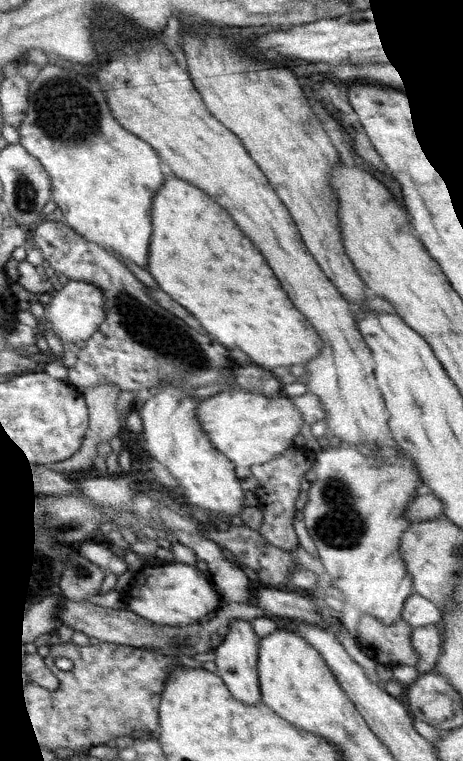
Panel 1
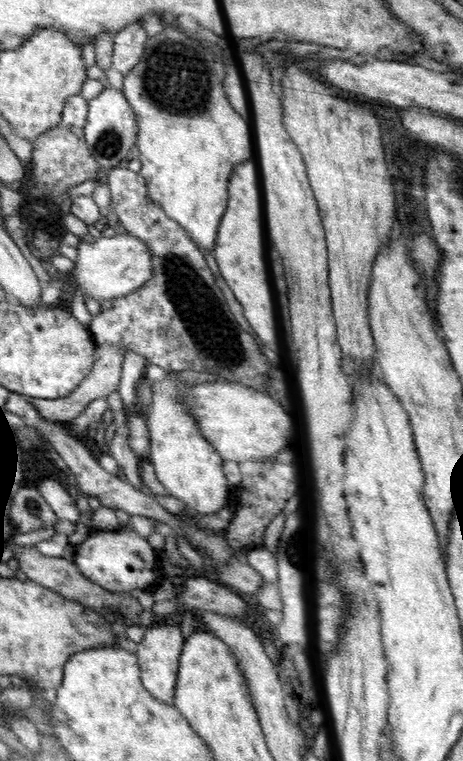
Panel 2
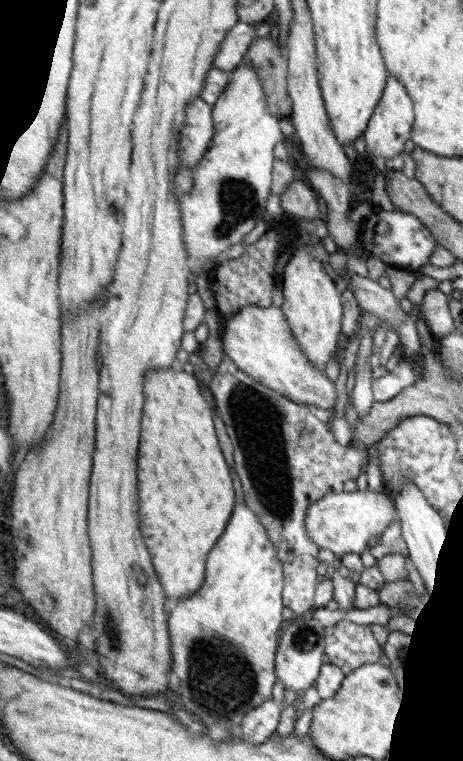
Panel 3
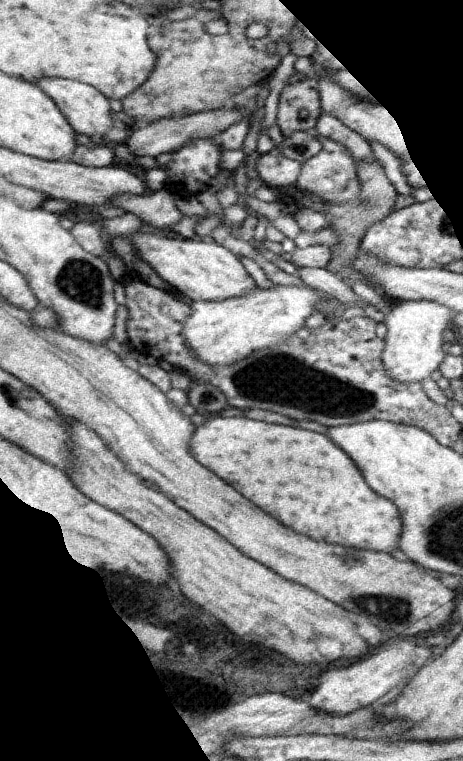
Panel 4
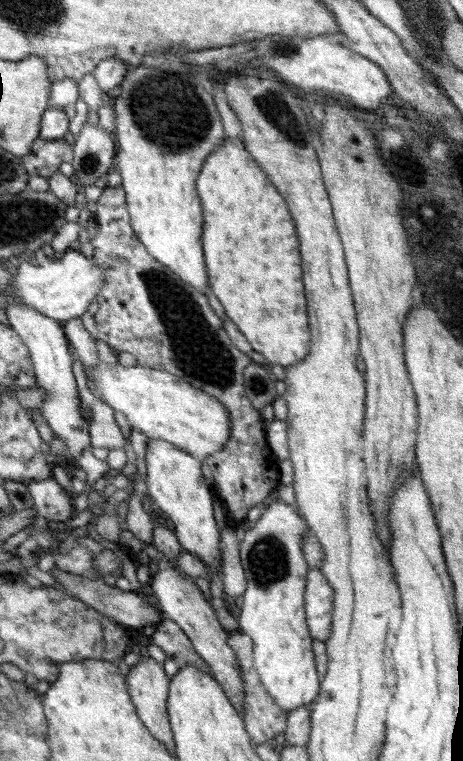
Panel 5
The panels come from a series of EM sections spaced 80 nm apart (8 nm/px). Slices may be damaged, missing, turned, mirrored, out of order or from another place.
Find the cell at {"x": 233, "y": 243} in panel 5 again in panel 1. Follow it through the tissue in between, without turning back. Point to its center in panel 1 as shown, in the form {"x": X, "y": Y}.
{"x": 208, "y": 266}

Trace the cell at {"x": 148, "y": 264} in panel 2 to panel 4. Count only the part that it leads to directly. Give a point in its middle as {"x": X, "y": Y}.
{"x": 411, "y": 351}

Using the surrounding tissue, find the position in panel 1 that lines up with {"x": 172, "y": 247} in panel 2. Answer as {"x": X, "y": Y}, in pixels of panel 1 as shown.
{"x": 113, "y": 284}

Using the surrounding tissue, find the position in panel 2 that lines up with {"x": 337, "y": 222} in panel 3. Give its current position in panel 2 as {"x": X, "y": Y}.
{"x": 183, "y": 559}

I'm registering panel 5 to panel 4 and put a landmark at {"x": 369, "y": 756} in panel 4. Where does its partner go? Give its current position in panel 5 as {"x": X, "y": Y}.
{"x": 395, "y": 16}

